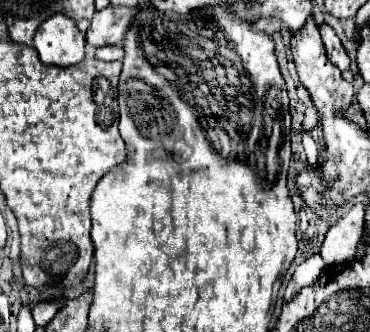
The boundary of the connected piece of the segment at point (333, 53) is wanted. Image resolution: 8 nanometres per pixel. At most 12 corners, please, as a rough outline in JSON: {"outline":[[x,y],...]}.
{"outline":[[321,24],[327,56],[337,68],[349,70],[349,60],[339,36]]}

